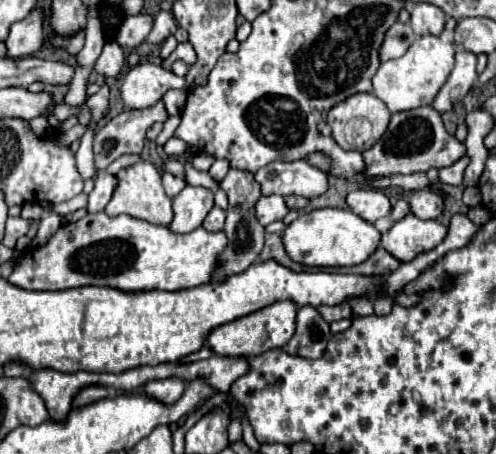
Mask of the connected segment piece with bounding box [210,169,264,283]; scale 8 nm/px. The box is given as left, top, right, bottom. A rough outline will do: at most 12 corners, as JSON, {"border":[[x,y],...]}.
{"border":[[230,169],[228,195],[228,245],[212,283],[246,271],[264,247],[254,215],[260,185],[248,171]]}

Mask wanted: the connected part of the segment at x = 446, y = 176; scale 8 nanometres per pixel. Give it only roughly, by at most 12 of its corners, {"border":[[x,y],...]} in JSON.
{"border":[[468,157],[440,169],[440,183],[462,185]]}

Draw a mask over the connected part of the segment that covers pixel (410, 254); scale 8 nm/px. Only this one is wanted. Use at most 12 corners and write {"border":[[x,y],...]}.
{"border":[[406,215],[382,247],[406,263],[446,237],[440,221]]}

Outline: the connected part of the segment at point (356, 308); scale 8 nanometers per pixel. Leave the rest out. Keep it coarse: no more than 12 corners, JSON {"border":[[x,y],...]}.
{"border":[[350,299],[354,317],[372,315],[372,299]]}

